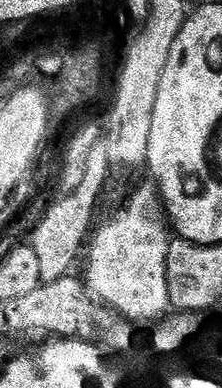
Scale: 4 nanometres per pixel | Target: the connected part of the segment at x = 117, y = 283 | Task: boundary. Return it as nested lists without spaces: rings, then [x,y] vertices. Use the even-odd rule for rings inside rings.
[[[148,185],[141,186],[124,203],[123,209],[117,210],[100,229],[98,226],[94,230],[85,249],[87,292],[132,323],[154,323],[168,312],[171,305],[167,260],[173,233],[158,192]]]

